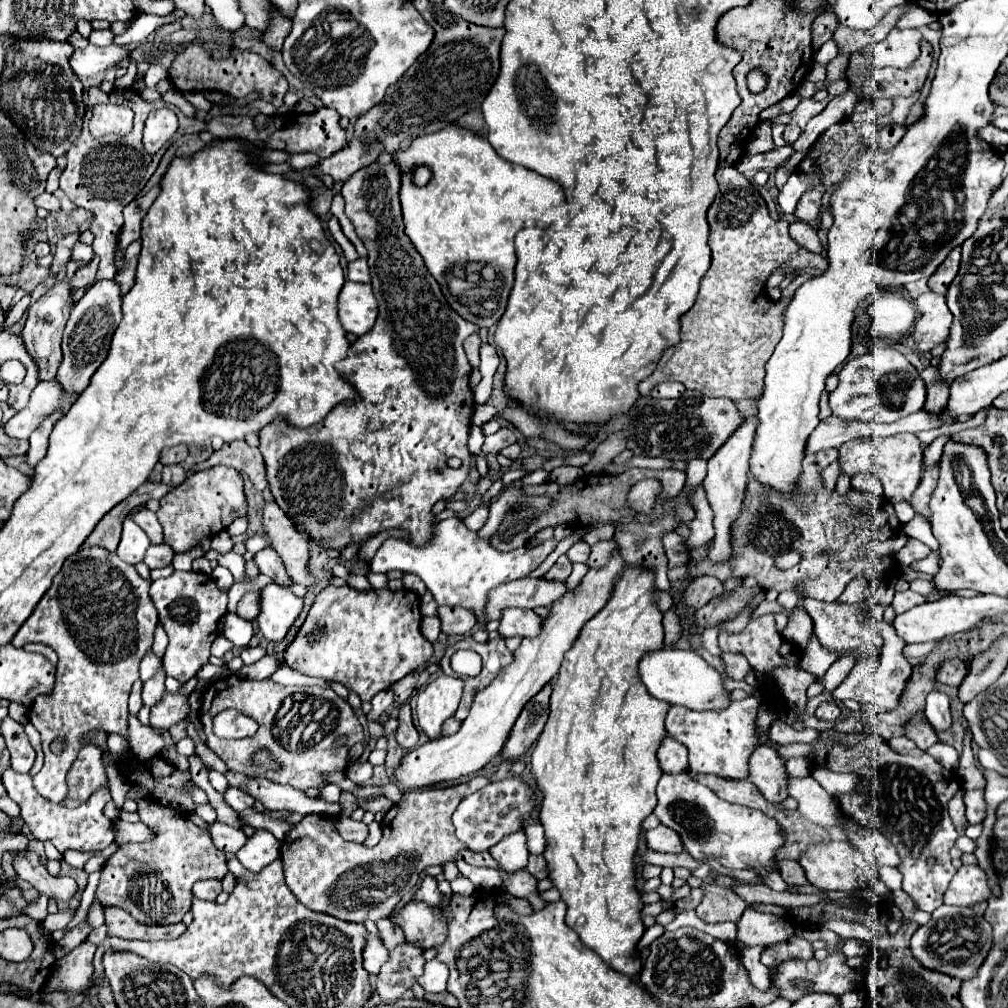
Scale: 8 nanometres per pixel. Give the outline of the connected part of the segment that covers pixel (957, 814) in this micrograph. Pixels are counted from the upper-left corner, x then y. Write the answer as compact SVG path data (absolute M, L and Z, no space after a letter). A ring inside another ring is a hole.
M959 789L955 793L955 797L949 801L949 813L951 813L951 819L957 827L959 833L963 833L965 829L965 803L963 803L963 789Z

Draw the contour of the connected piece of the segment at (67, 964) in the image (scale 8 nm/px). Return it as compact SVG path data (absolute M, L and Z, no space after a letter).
M83 941L77 949L63 955L55 971L49 977L49 983L45 985L47 991L73 991L73 993L85 993L93 985L93 955L97 945L91 945L89 941Z

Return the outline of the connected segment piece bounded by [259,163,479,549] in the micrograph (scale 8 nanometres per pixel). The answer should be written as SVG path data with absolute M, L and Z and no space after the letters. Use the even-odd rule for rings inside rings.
M373 163L369 167L359 169L357 173L353 173L353 177L349 181L345 181L341 195L345 199L345 213L351 219L351 223L355 225L355 231L359 235L359 239L365 243L367 247L367 261L369 261L369 275L371 275L371 285L373 285L373 293L379 301L379 313L375 319L375 325L371 327L371 331L367 331L365 335L361 335L355 343L351 343L351 349L347 351L347 357L339 363L335 363L335 369L341 373L341 377L345 381L349 381L355 391L357 391L357 399L349 399L343 401L339 405L335 405L335 409L331 409L331 413L319 423L319 425L311 425L311 429L299 429L299 427L291 427L289 423L281 421L279 417L275 417L275 421L271 421L265 429L259 431L259 451L265 457L267 463L267 481L269 481L269 489L277 501L277 505L299 525L299 529L303 529L307 535L311 535L315 541L319 541L323 547L335 547L335 549L343 549L351 543L359 543L359 541L367 541L375 531L385 531L389 527L401 527L411 535L411 543L413 545L423 545L431 539L433 533L433 505L441 499L451 497L459 485L465 481L469 467L473 463L473 455L467 449L467 435L469 435L469 427L471 427L471 415L473 415L473 393L469 389L469 375L471 375L471 365L463 353L463 341L467 335L473 335L475 331L479 331L479 327L475 323L465 321L463 317L459 317L449 303L445 301L439 283L433 279L433 275L427 271L423 257L419 257L417 249L413 247L413 243L409 241L409 237L405 235L405 225L403 225L403 215L401 215L401 205L399 205L399 189L401 189L401 169L397 163ZM449 457L459 457L463 463L459 469L449 469L447 467L447 459Z

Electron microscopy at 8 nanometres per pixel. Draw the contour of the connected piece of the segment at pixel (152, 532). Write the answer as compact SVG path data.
M137 509L131 517L149 535L149 539L151 539L153 545L161 545L163 543L163 527L159 525L155 513L151 513L149 509Z

